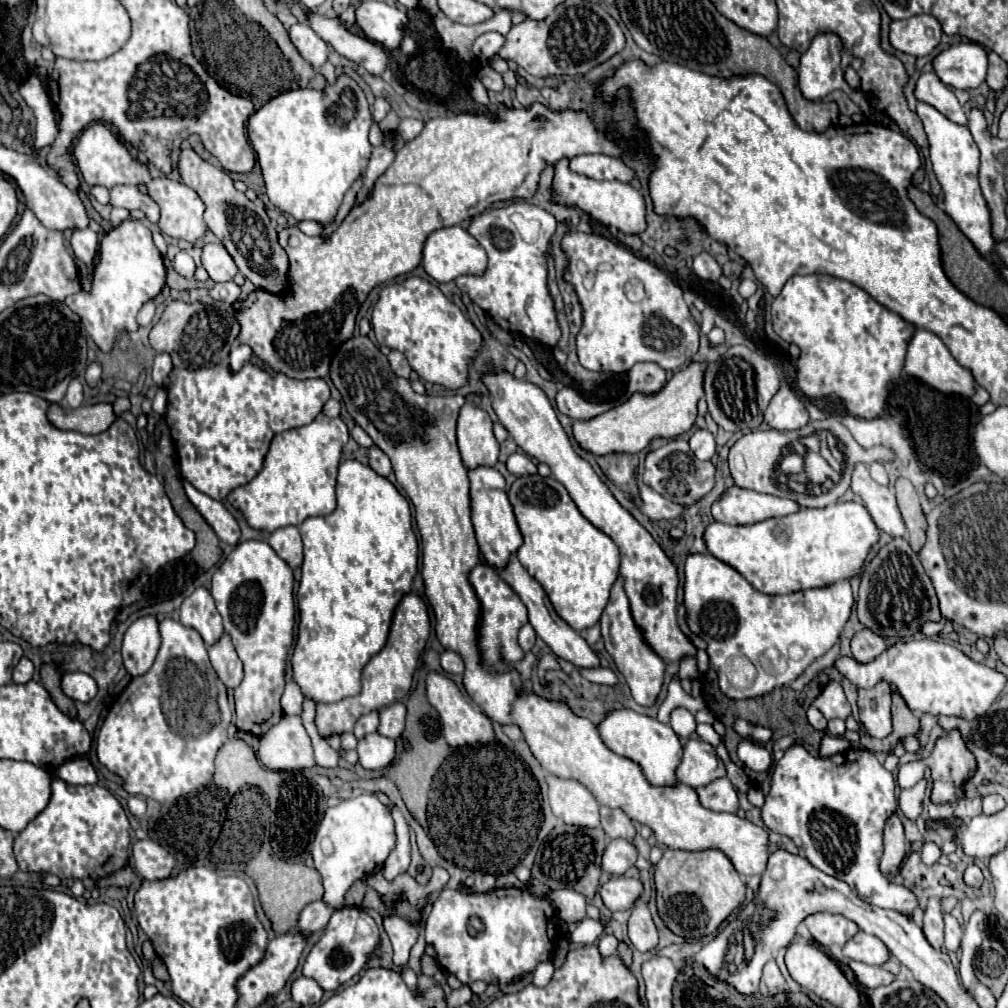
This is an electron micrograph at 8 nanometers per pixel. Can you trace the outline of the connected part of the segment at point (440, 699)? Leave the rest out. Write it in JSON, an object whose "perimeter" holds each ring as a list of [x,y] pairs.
{"perimeter":[[[428,671],[426,691],[428,691],[430,705],[440,713],[444,737],[450,747],[464,747],[464,743],[490,743],[490,741],[494,741],[494,731],[492,731],[490,719],[482,711],[478,711],[478,707],[474,707],[472,701],[468,701],[462,695],[458,685],[452,679],[448,679],[448,675]]]}

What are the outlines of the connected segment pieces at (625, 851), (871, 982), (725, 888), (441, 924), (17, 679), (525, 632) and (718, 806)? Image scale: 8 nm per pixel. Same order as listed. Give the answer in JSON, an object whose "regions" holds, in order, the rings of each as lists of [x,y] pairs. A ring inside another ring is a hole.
{"regions":[[[[612,839],[602,855],[602,871],[612,875],[624,875],[636,861],[636,847],[626,839]]],[[[850,961],[848,965],[850,965],[850,969],[854,971],[856,979],[858,979],[864,987],[868,987],[868,989],[876,989],[876,987],[880,987],[880,985],[888,985],[888,983],[892,983],[892,979],[894,979],[894,975],[892,975],[890,971],[886,971],[886,969],[882,969],[882,967],[874,967],[874,965],[858,963],[858,961]]],[[[664,849],[664,857],[654,871],[656,905],[664,925],[680,937],[702,939],[716,933],[728,915],[744,903],[746,885],[722,851],[674,851]]],[[[444,889],[440,897],[434,901],[432,911],[426,919],[426,943],[436,947],[440,957],[440,965],[448,973],[456,973],[462,983],[472,981],[486,981],[494,983],[508,983],[516,977],[524,977],[534,971],[540,961],[550,961],[556,941],[556,915],[546,897],[536,897],[526,889],[492,889],[488,893],[462,893]],[[470,917],[478,917],[482,921],[482,931],[470,929]]],[[[22,657],[18,661],[18,665],[14,667],[14,673],[12,673],[12,681],[14,683],[28,683],[32,679],[32,673],[34,673],[34,665],[30,663],[30,659]]],[[[526,623],[522,629],[520,629],[520,637],[518,637],[518,643],[524,651],[530,651],[534,647],[534,641],[536,641],[536,631],[532,629],[530,623]]],[[[716,779],[708,787],[696,789],[700,803],[712,811],[726,811],[726,813],[736,813],[740,803],[736,789],[732,787],[730,779]]]]}

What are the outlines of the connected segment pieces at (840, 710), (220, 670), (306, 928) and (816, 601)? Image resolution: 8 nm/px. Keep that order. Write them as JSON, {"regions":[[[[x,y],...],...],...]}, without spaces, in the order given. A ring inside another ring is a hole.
{"regions":[[[[828,681],[822,693],[816,697],[814,705],[820,709],[820,713],[826,719],[834,719],[834,717],[846,719],[850,715],[850,703],[846,701],[846,695],[838,681]]],[[[226,631],[214,645],[208,647],[208,655],[210,655],[210,661],[216,669],[216,673],[224,681],[224,685],[228,689],[236,689],[244,677],[244,669],[242,669],[242,661],[238,657],[238,653],[234,649],[234,643]]],[[[322,899],[320,901],[312,901],[302,913],[300,913],[300,919],[298,919],[298,931],[302,933],[314,933],[314,931],[320,931],[322,927],[326,927],[326,923],[330,921],[332,913],[336,909],[332,909],[330,905],[326,905]]],[[[688,555],[684,563],[684,607],[688,613],[688,627],[706,641],[710,667],[718,671],[718,687],[730,699],[762,697],[798,679],[814,659],[822,657],[838,641],[852,605],[854,597],[848,579],[820,589],[764,595],[736,569],[712,555]],[[734,655],[748,657],[758,669],[758,677],[748,689],[732,687],[724,675],[724,665]]]]}

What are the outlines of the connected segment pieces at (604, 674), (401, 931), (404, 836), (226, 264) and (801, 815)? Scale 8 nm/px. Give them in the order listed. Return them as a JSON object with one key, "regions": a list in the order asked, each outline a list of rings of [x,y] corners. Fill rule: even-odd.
{"regions":[[[[610,668],[580,669],[581,675],[593,683],[614,686],[618,683],[616,674]]],[[[384,917],[384,931],[388,933],[388,937],[392,939],[394,949],[398,949],[398,957],[394,957],[394,963],[398,967],[404,967],[408,961],[408,953],[410,947],[416,943],[418,939],[418,925],[412,925],[410,921],[402,919],[402,917]]],[[[378,793],[378,797],[380,797],[382,803],[386,803],[392,809],[392,817],[394,817],[394,823],[396,823],[396,837],[398,837],[398,841],[396,841],[396,847],[390,851],[390,855],[388,855],[388,859],[386,859],[384,867],[382,867],[384,877],[392,881],[394,877],[406,873],[406,869],[410,865],[410,829],[408,829],[406,819],[402,817],[400,809],[392,807],[392,803],[390,803],[390,799],[386,795]]],[[[208,243],[202,249],[202,265],[208,271],[210,279],[216,283],[232,281],[234,275],[238,273],[236,263],[220,243]]],[[[794,745],[786,749],[784,757],[774,765],[770,793],[766,795],[766,803],[762,807],[764,825],[780,835],[786,835],[794,841],[794,845],[804,853],[804,857],[820,871],[830,877],[836,877],[848,887],[852,887],[862,899],[872,905],[894,909],[902,915],[912,917],[918,909],[918,897],[906,885],[898,885],[882,875],[878,863],[882,855],[882,833],[886,819],[896,813],[896,795],[894,795],[894,777],[884,765],[876,759],[876,755],[868,749],[848,749],[830,757],[812,757],[802,745]]]]}

